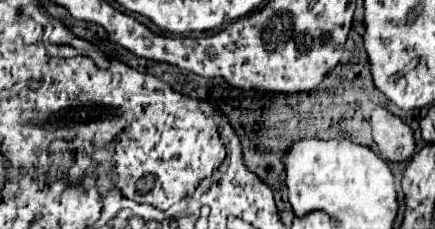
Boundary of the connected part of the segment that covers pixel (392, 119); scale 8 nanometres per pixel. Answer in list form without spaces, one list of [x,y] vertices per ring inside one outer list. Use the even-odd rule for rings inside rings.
[[[375,108],[371,114],[373,140],[379,146],[381,154],[391,162],[405,162],[415,152],[413,130],[397,116],[385,108]]]

